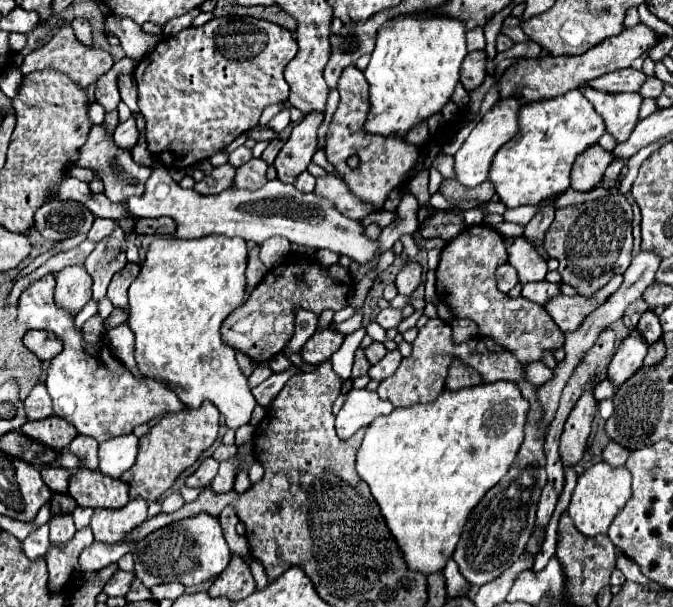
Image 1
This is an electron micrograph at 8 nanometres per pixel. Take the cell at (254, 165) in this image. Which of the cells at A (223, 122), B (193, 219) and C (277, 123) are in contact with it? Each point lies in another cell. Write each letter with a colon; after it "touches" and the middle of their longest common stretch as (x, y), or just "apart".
A: apart
B: touches (250, 189)
C: apart

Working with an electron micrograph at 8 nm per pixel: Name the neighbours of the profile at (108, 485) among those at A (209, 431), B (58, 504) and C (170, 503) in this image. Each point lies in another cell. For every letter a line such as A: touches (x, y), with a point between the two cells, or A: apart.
A: touches (128, 487)
B: touches (72, 498)
C: apart

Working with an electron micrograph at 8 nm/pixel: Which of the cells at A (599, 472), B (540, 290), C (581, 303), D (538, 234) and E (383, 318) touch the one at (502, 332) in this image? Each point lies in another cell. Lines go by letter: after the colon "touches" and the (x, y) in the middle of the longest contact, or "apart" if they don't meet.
A: apart
B: touches (531, 300)
C: touches (552, 320)
D: apart
E: apart

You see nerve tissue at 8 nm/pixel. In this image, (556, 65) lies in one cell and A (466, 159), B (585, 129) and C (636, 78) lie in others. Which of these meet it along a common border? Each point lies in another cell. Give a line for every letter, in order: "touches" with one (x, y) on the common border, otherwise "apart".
A: touches (513, 95)
B: touches (552, 97)
C: touches (606, 74)

